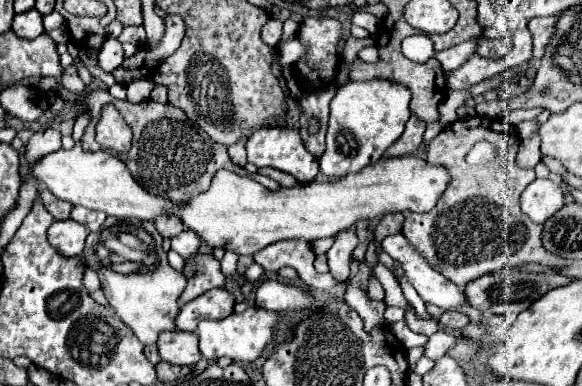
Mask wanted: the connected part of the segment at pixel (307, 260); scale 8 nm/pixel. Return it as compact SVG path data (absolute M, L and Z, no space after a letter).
M282 240L276 244L270 244L254 254L254 262L260 264L264 270L278 272L284 266L290 266L298 272L298 276L316 290L328 290L334 288L334 284L322 284L320 274L314 272L314 258L310 242L306 240Z

